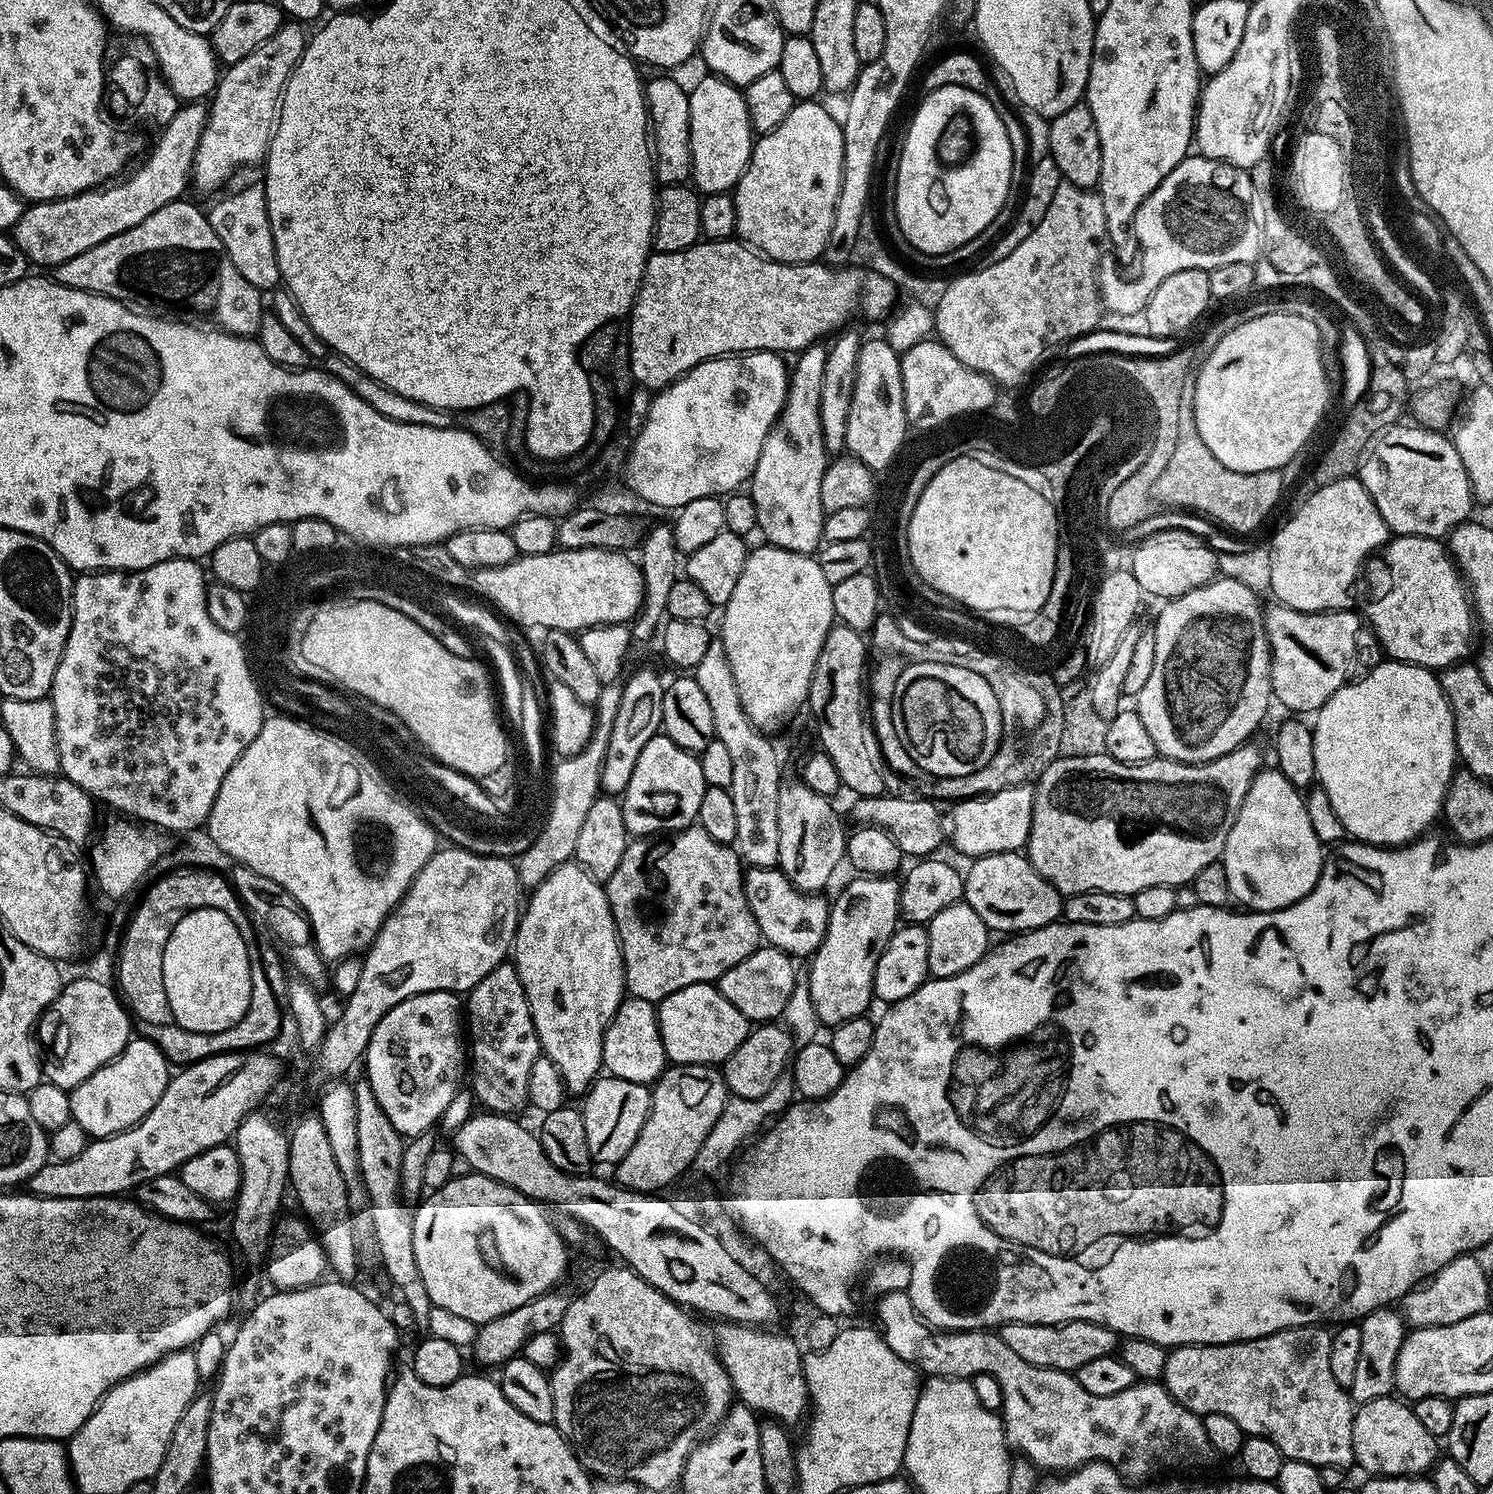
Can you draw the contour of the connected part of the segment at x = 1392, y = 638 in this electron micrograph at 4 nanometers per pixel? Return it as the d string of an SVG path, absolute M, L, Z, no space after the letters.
M1393 535L1382 549L1383 556L1388 563L1388 572L1392 575L1392 585L1389 586L1388 593L1369 610L1368 616L1366 612L1367 623L1368 620L1372 623L1372 628L1384 647L1383 655L1429 670L1443 670L1452 664L1467 661L1468 651L1472 648L1472 628L1474 632L1474 605L1451 551L1435 536Z

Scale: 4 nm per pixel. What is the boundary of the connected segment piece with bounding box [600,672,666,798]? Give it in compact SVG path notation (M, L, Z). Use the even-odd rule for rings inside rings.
M636 672L628 681L623 681L621 701L611 727L610 740L606 744L605 760L601 766L600 787L607 795L616 798L626 790L630 774L634 774L634 762L642 754L642 746L661 731L664 723L662 698L666 687L656 672Z

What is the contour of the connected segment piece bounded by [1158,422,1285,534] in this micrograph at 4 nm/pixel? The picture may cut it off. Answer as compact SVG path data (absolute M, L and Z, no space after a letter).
M1181 422L1176 444L1167 457L1168 465L1160 480L1158 498L1165 499L1173 508L1203 514L1232 534L1244 534L1240 532L1252 532L1262 527L1264 519L1275 510L1284 492L1283 471L1239 472L1231 464L1214 458L1214 454L1210 454L1210 446L1202 442L1202 434L1198 434L1198 426L1194 422Z

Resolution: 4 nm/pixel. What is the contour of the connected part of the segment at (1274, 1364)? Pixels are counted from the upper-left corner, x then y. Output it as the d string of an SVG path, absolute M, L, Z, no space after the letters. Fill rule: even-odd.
M1324 1326L1284 1328L1257 1340L1240 1340L1237 1344L1181 1344L1173 1347L1166 1358L1162 1383L1182 1406L1203 1418L1210 1414L1226 1414L1249 1436L1270 1438L1289 1460L1301 1460L1315 1468L1349 1467L1355 1461L1350 1427L1349 1389L1334 1382L1330 1371L1332 1332Z

